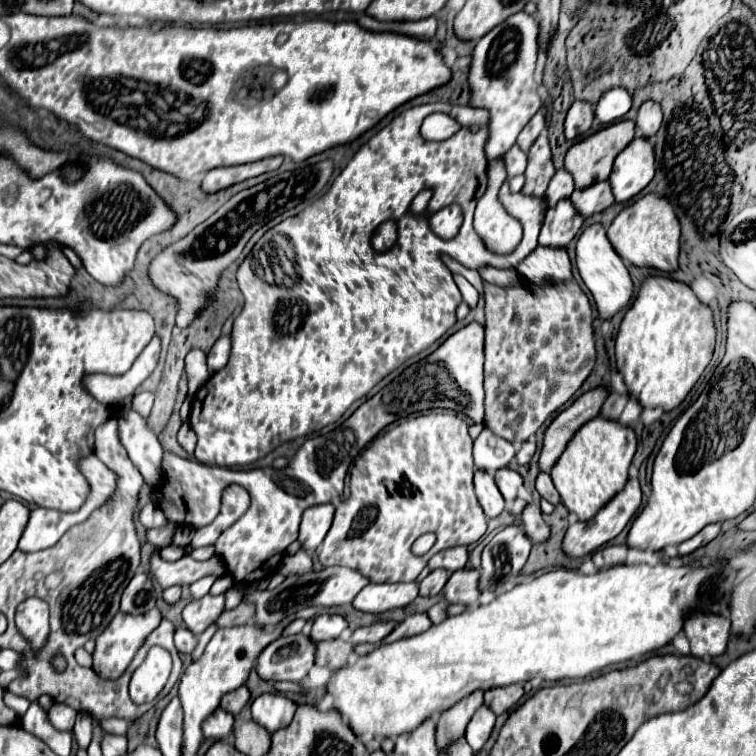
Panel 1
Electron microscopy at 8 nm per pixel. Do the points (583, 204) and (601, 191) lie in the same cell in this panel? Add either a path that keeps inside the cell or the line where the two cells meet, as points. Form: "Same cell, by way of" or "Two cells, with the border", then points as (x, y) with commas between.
Same cell, by way of (593, 198)

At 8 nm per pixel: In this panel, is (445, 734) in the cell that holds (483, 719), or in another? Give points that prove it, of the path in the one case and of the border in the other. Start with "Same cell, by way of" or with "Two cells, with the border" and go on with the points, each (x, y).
Two cells, with the border (464, 735), (467, 725), (471, 720), (471, 717), (475, 714), (475, 711), (478, 711), (479, 707), (482, 707), (484, 704)

